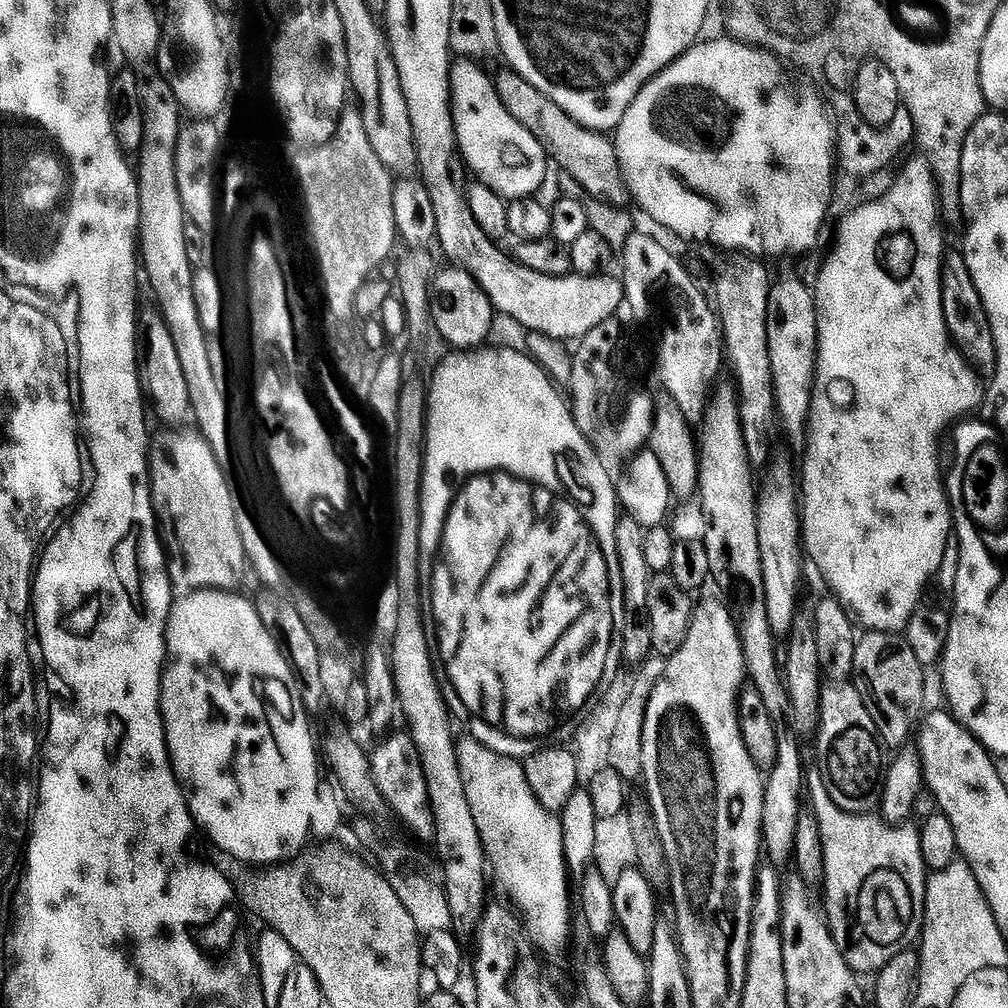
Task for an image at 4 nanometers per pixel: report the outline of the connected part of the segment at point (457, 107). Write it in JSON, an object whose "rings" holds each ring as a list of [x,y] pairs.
{"rings":[[[463,58],[451,65],[449,90],[459,155],[528,152],[528,144],[538,142],[538,138],[534,138],[534,134],[530,134],[530,130],[526,130],[510,110],[506,110],[495,79],[484,68],[487,67],[483,63]]]}

